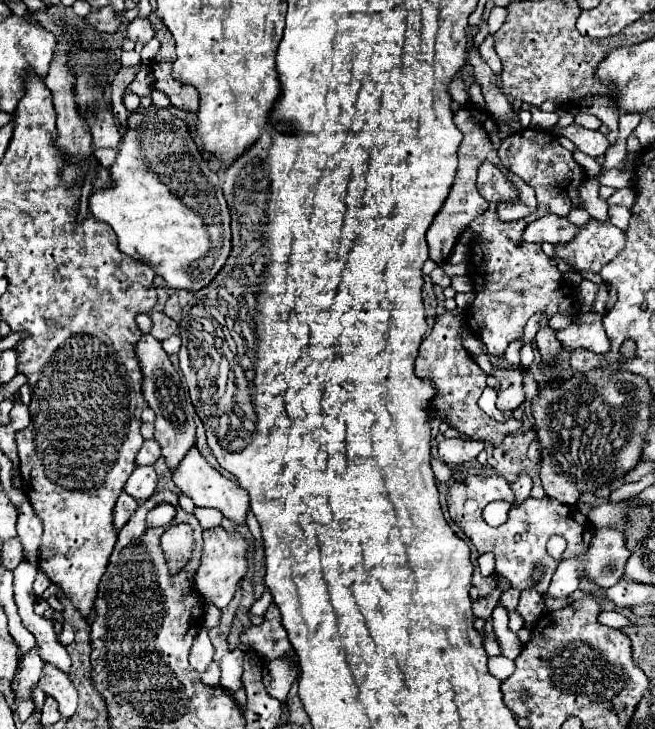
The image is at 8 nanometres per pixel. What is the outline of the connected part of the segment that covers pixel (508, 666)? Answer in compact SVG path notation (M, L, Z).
M502 655L493 656L488 658L488 670L497 679L505 681L515 670L515 664L513 660L507 659Z

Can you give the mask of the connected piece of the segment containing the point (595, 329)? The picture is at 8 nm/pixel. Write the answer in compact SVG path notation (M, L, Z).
M589 311L573 321L563 331L557 331L557 339L571 351L575 347L587 347L597 353L605 353L609 349L609 339L605 335L605 329L601 325L603 315Z

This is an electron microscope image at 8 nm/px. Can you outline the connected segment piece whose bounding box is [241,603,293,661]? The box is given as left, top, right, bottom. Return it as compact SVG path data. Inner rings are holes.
M275 603L269 605L265 621L259 627L249 627L241 635L241 641L247 643L261 659L277 659L283 655L293 655L293 647L287 639L287 631L281 625L279 609Z

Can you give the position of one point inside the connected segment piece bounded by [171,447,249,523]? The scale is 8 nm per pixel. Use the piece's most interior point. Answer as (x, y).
(194, 476)

